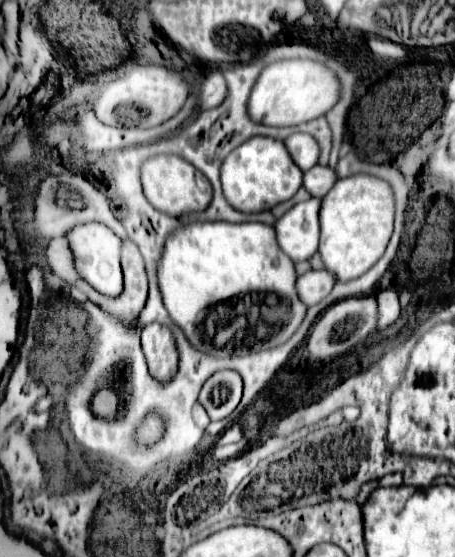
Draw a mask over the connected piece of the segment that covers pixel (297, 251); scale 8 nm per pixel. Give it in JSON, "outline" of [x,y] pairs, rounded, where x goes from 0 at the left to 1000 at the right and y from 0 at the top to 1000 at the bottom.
{"outline":[[[701,355],[648,366],[604,399],[609,438],[644,467],[662,470],[697,452],[701,438]]]}

